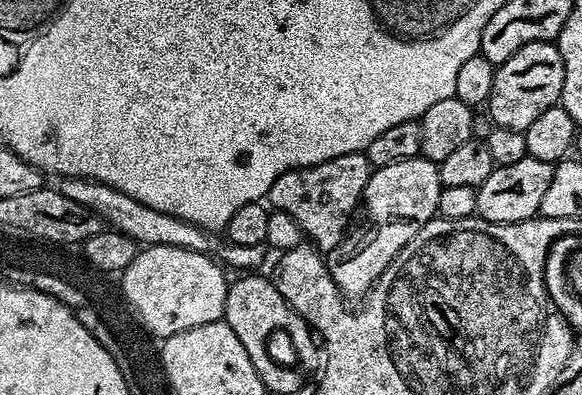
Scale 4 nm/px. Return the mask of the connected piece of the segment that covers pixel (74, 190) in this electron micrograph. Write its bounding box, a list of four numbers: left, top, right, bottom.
[57,176,271,271]

